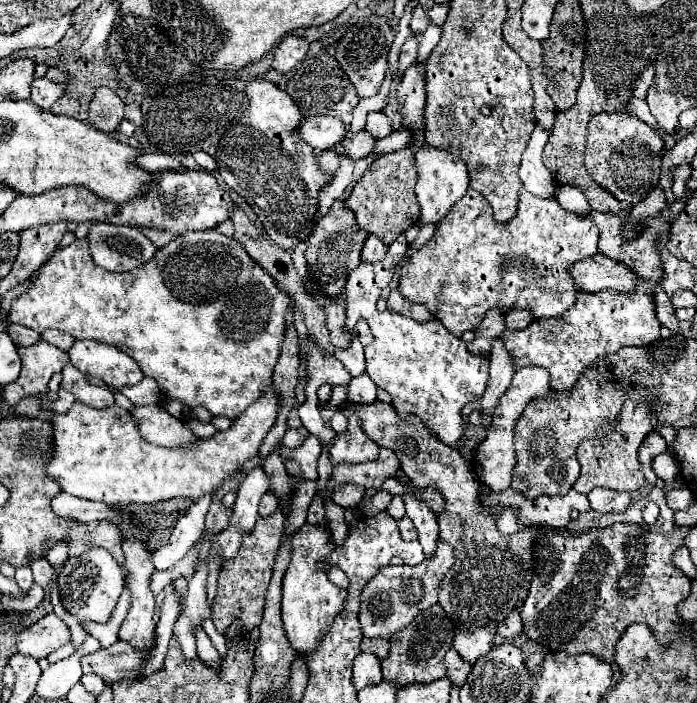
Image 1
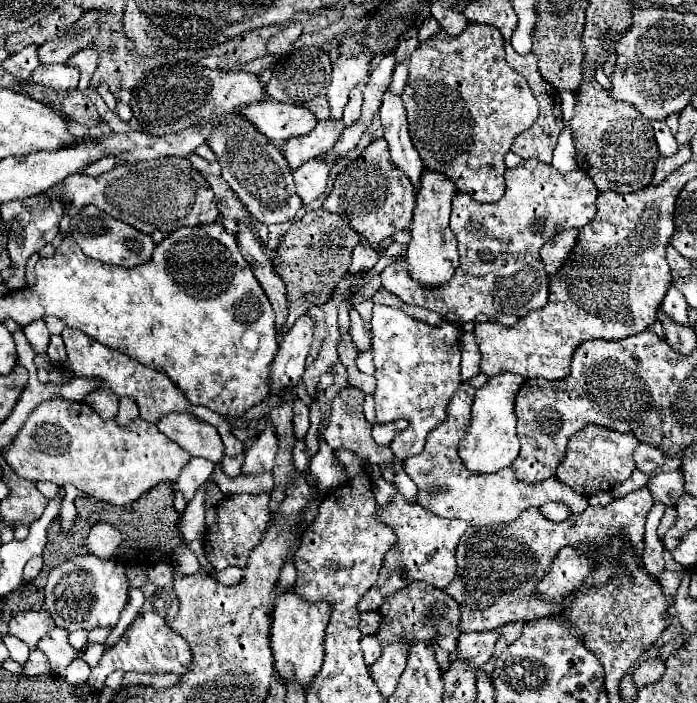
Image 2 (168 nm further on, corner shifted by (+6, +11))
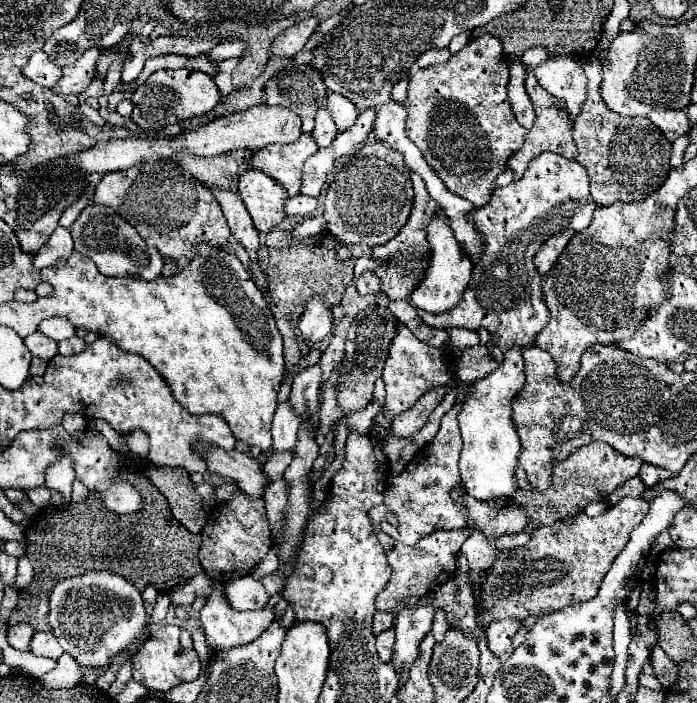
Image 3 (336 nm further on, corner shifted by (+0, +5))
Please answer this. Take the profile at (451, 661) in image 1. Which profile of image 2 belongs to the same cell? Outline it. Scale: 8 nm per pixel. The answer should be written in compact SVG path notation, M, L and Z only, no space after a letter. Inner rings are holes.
M498 632L460 634L456 644L456 654L462 660L468 660L472 668L482 668L490 660L496 640L498 640Z

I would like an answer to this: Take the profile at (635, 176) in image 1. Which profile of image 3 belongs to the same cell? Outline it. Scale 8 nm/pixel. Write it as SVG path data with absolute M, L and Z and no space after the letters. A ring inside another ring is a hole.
M590 58L584 64L588 76L588 100L574 124L574 142L578 148L574 160L586 168L590 194L596 204L610 206L616 200L638 202L656 192L668 178L672 142L666 142L664 134L648 118L623 117L606 110L598 94L602 82L600 70L602 64L596 58Z

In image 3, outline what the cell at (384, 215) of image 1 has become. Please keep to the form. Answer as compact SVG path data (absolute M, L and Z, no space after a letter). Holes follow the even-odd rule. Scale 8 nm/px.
M382 142L362 146L336 174L324 200L324 218L328 232L346 244L386 244L406 224L412 210L414 190L410 170L400 154L394 154Z

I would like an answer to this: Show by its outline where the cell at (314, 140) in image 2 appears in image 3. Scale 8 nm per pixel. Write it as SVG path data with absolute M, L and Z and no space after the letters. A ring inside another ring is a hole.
M302 134L302 138L298 138L298 142L294 144L274 144L254 152L248 168L274 178L274 182L278 182L286 190L286 196L292 198L298 194L298 182L304 162L306 158L316 154L316 150L318 146L314 146L314 138L310 134Z

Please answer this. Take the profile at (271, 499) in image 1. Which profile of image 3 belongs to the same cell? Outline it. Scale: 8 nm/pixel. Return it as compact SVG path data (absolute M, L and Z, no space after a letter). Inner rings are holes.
M272 452L268 462L264 464L264 474L270 478L270 480L278 480L282 478L286 466L290 464L292 460L292 452Z

